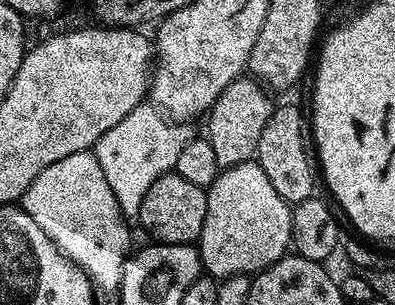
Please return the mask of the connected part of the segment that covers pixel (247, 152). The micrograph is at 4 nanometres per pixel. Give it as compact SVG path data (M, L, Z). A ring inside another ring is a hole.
M242 76L227 84L219 100L215 100L207 115L209 121L207 137L215 152L215 160L219 160L222 168L243 164L256 155L259 136L263 136L263 128L267 128L267 120L275 109L275 102L272 102L268 96L270 97L266 87L262 86L256 78Z

